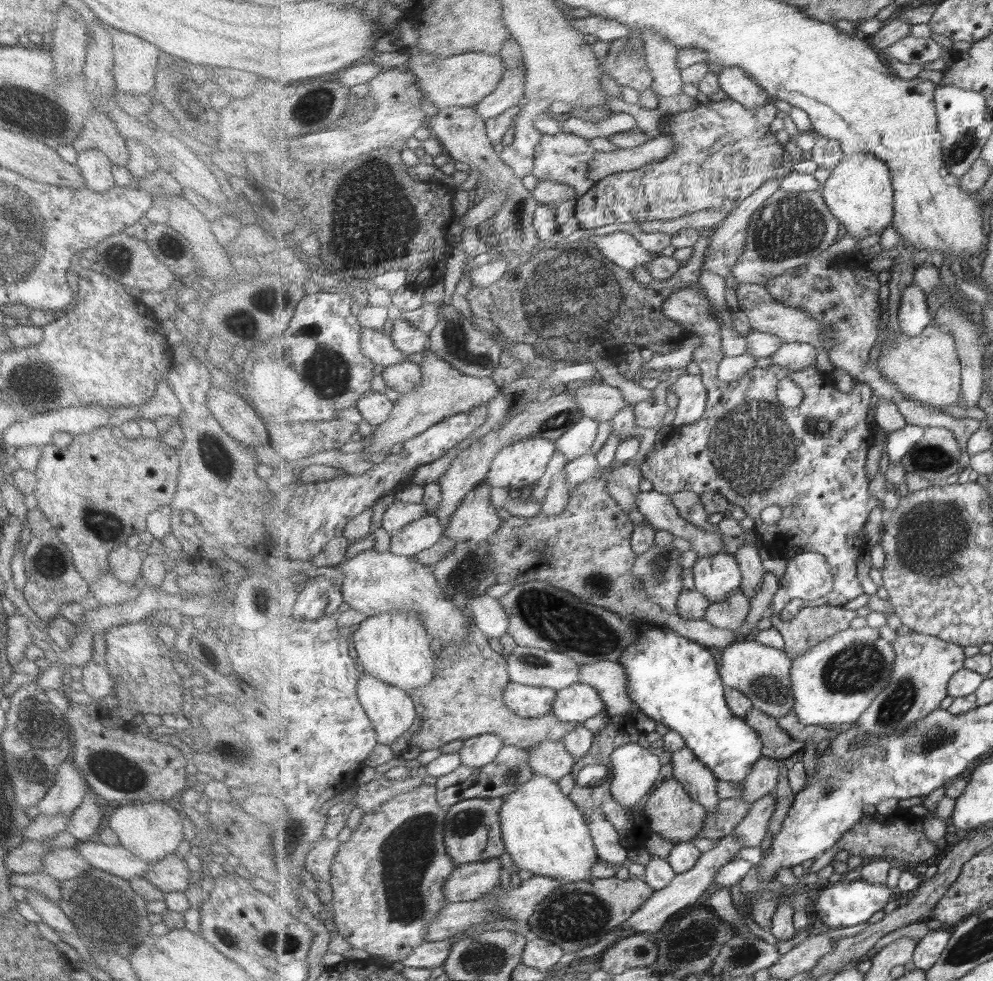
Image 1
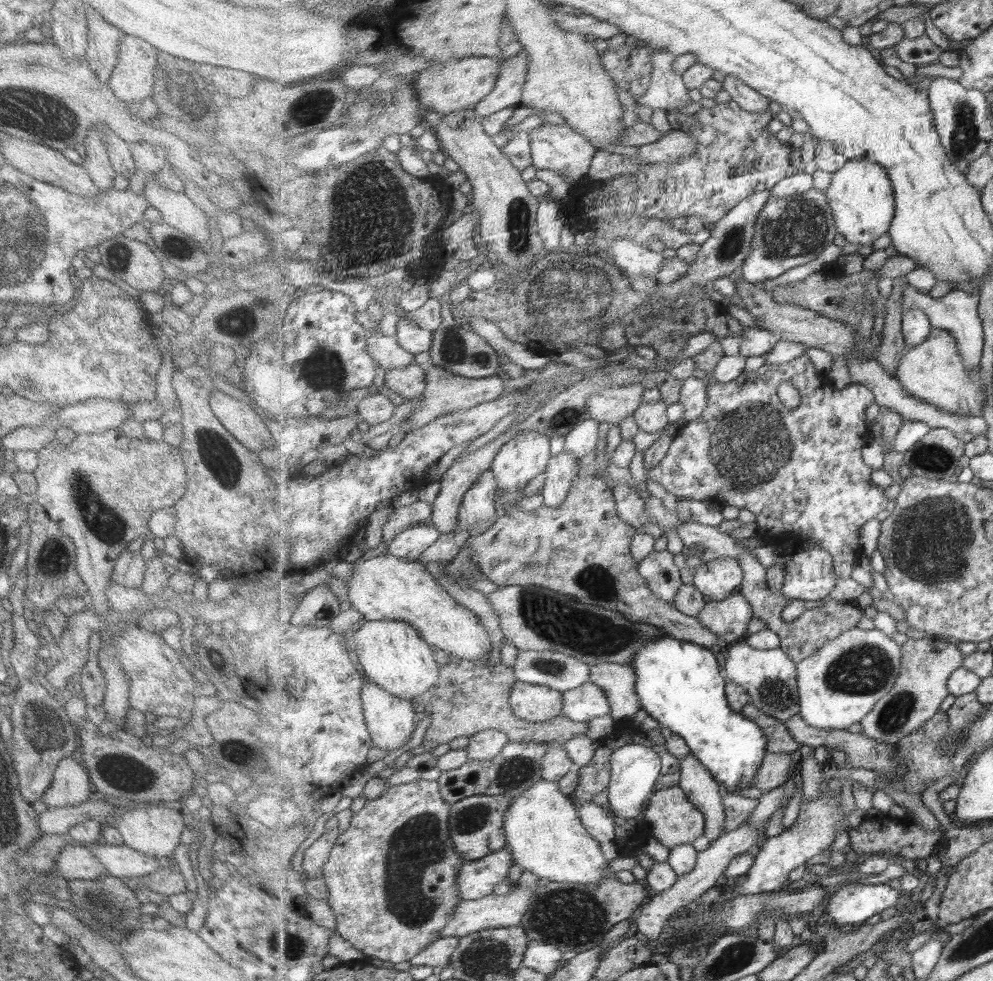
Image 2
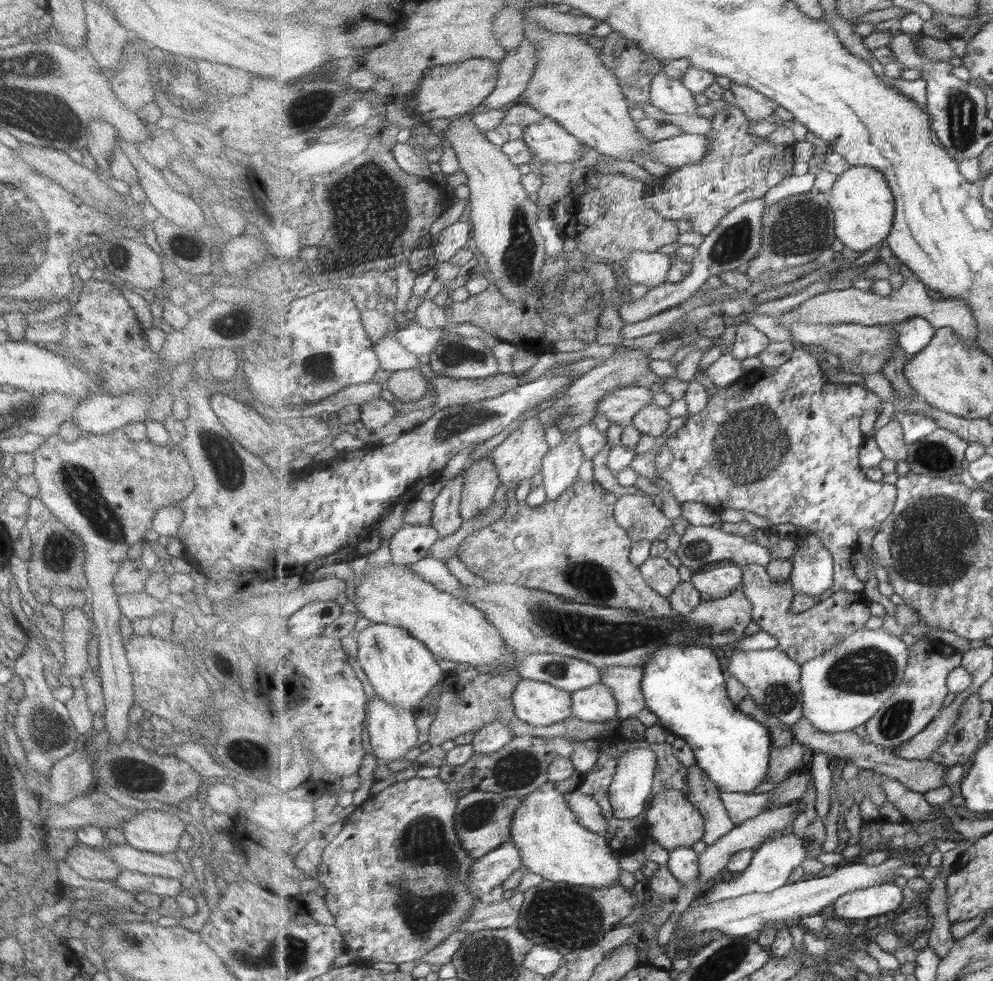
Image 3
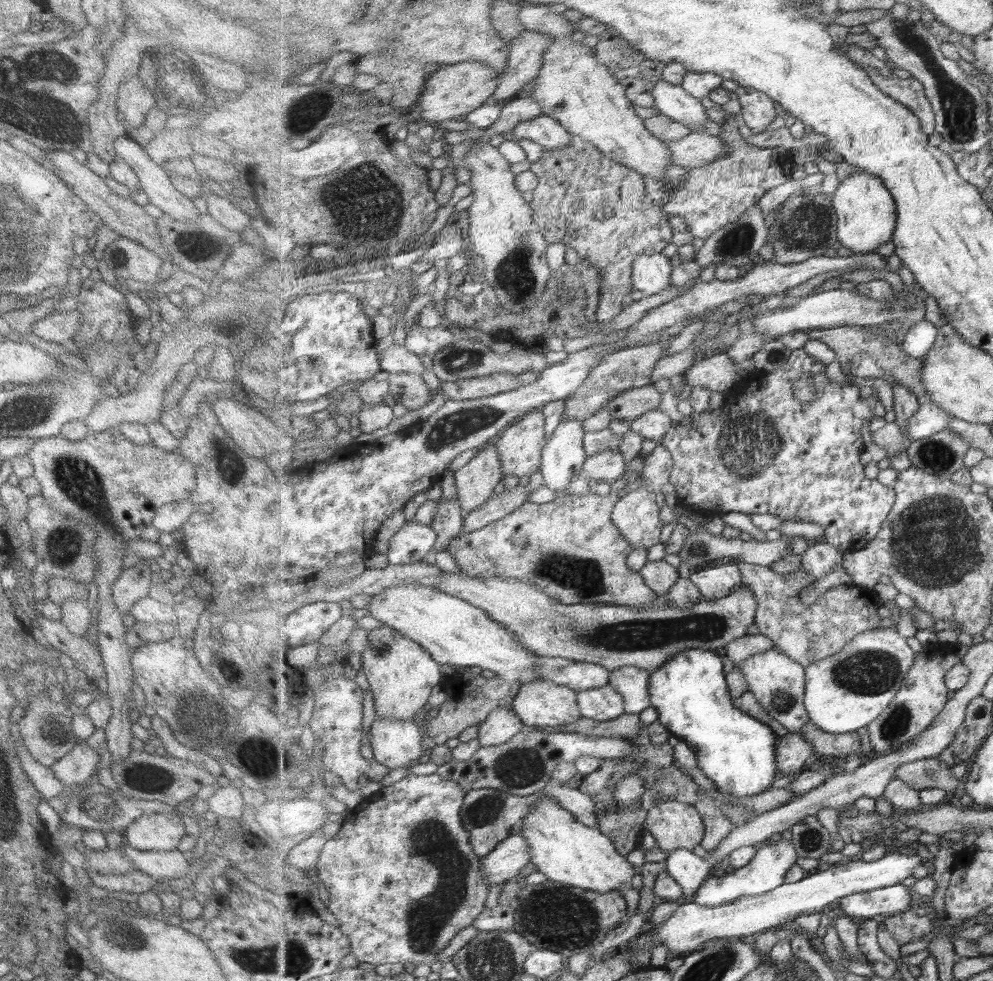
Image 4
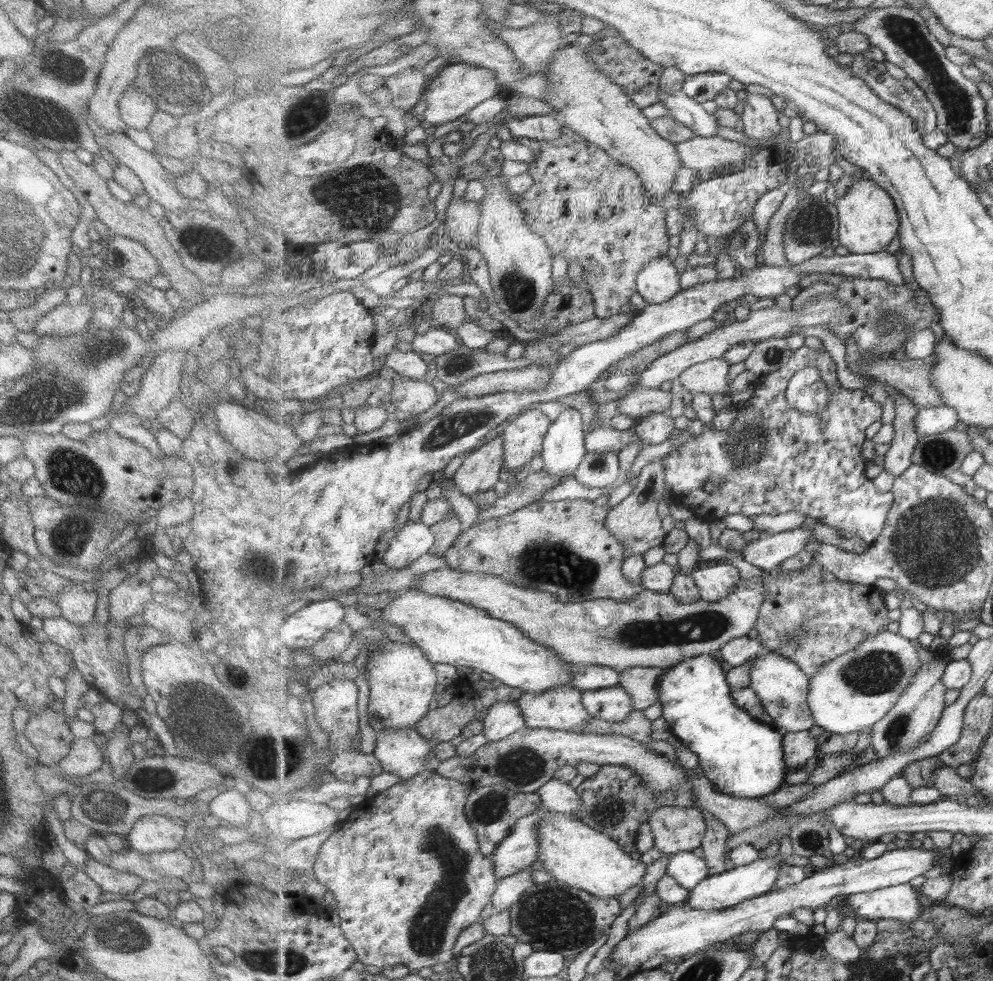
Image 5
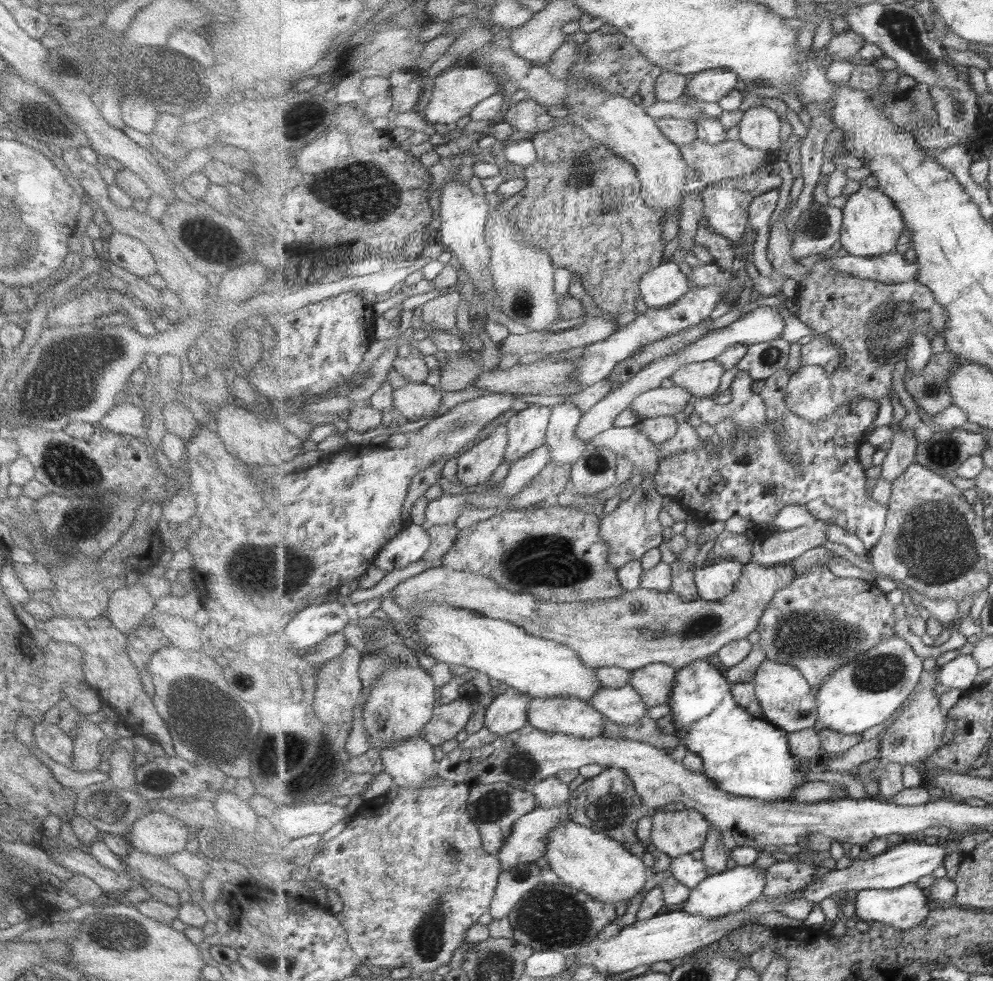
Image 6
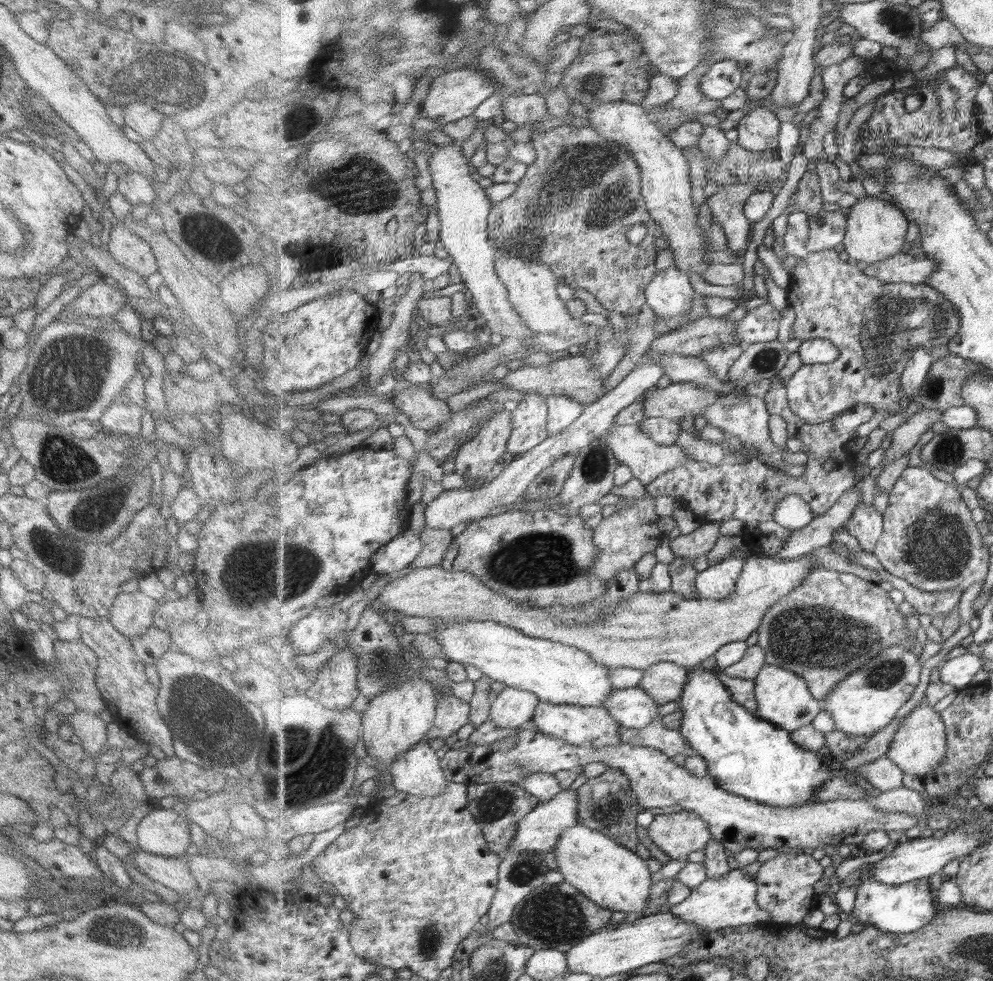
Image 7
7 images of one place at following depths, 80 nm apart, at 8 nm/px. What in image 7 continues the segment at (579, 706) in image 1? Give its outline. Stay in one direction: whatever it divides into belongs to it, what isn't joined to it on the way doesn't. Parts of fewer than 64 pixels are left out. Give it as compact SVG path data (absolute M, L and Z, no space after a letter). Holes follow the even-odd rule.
M643 688L615 690L606 700L609 712L622 726L629 728L647 728L661 717L659 703Z

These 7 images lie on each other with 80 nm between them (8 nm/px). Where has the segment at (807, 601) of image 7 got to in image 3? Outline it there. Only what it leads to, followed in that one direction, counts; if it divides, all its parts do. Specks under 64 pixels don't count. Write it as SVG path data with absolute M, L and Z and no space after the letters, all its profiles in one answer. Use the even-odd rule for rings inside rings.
M747 564L744 567L744 583L741 590L752 601L753 620L760 629L772 634L778 640L776 648L788 653L793 660L802 665L817 658L817 655L821 656L833 650L856 631L864 630L867 626L865 623L873 616L869 610L871 602L863 592L839 592L821 601L811 610L795 614L792 605L796 594L791 582L773 580L768 569L759 564Z

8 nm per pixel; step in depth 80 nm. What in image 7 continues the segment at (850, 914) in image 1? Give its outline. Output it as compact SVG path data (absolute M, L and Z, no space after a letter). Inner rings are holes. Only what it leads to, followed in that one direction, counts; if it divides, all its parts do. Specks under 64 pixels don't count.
M865 871L860 876L854 908L850 914L865 926L876 926L883 932L893 934L910 934L928 926L940 909L929 878L912 880L905 884L885 884L874 879L869 871Z

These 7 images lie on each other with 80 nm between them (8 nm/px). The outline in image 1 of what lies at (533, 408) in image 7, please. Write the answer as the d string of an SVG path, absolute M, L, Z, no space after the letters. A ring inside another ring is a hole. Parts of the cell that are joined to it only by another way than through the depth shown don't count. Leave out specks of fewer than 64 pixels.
M527 437L518 440L515 444L510 444L503 448L492 462L487 482L493 487L510 489L512 493L516 493L529 484L535 484L545 474L555 447L556 441L543 437Z

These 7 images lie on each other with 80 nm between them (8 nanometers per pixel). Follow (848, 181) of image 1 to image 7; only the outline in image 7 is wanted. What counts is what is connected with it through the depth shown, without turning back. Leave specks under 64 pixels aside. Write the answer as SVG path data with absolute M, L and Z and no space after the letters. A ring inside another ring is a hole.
M865 196L847 210L847 216L848 231L843 244L851 262L861 262L861 265L875 264L903 252L910 220L899 207L885 199Z

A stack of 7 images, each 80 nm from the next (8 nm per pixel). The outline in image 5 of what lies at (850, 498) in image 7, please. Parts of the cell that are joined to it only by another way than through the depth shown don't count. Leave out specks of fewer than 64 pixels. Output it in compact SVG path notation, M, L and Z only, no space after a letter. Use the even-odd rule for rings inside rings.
M805 528L778 532L766 540L748 542L742 546L742 555L749 563L769 573L779 572L785 560L804 552L809 541L813 540L813 532Z

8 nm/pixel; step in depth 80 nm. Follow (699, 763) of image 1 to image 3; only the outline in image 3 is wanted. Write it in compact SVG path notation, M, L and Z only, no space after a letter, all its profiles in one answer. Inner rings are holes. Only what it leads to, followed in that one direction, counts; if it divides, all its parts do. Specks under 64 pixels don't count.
M698 764L689 766L688 783L688 799L705 818L703 840L707 846L711 846L736 828L735 822L731 820L728 808L720 797L721 790Z

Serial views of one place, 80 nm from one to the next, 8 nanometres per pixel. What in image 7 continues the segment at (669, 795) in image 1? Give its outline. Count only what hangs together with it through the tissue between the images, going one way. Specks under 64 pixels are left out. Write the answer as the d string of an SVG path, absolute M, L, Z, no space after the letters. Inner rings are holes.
M685 809L679 812L656 811L648 830L653 842L675 860L697 850L704 851L713 839L711 828L701 815Z

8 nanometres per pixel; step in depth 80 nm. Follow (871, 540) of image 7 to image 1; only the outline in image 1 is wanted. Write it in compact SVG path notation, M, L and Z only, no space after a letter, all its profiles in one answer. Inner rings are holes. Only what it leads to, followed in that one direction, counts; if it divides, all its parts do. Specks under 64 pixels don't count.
M690 285L682 288L671 294L663 305L665 314L686 328L687 339L699 337L702 340L693 359L700 367L702 379L708 388L708 405L699 421L691 426L676 426L670 432L668 446L645 458L640 468L643 477L653 484L654 491L669 496L686 490L692 490L699 496L705 492L720 493L731 505L747 511L749 521L761 540L777 540L780 546L785 546L787 560L793 560L803 552L817 552L827 558L834 584L830 594L815 601L795 600L781 612L782 620L791 621L808 608L843 606L865 594L857 578L857 562L867 550L863 527L873 510L882 504L880 496L874 497L869 493L867 468L868 451L877 443L874 424L867 421L874 390L868 384L857 382L851 392L843 393L835 387L833 377L817 370L815 365L796 371L769 365L769 368L761 370L759 380L745 375L735 383L725 382L718 377L721 361L726 358L722 348L721 326L714 313L710 312L711 302L703 287ZM784 378L792 378L804 390L804 401L797 408L788 409L777 398L778 384ZM769 506L783 508L782 517L775 524L767 524L762 519L762 512Z

